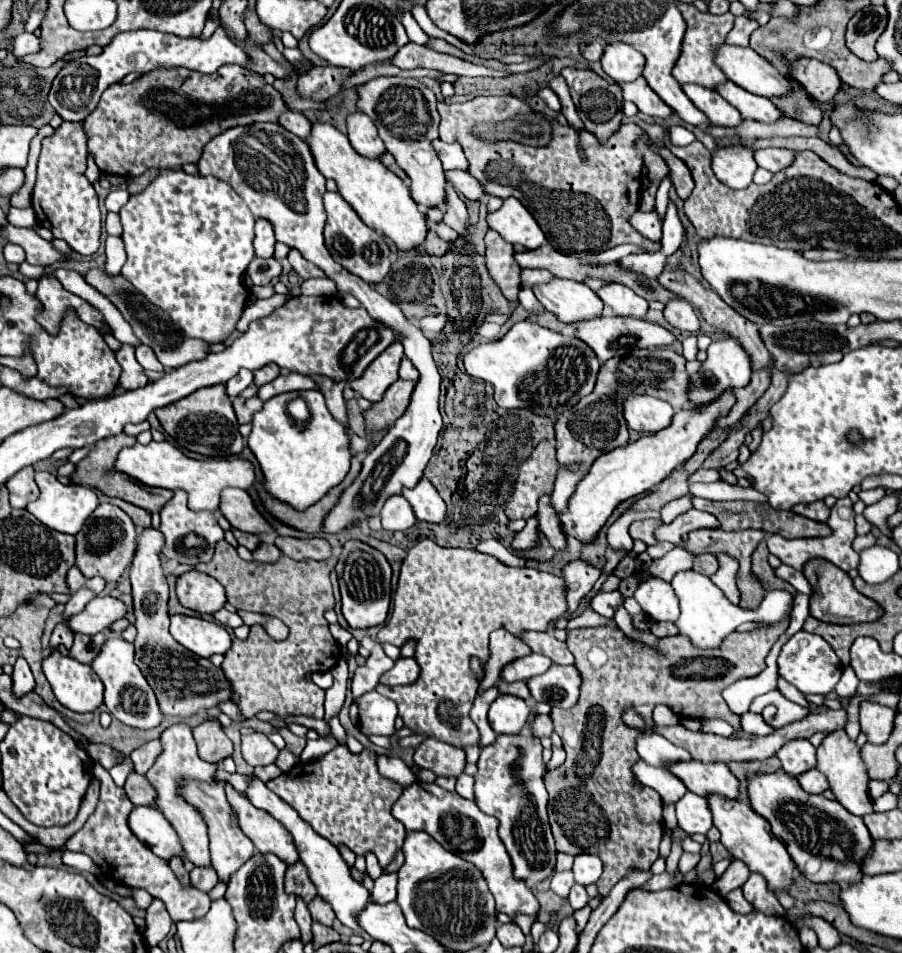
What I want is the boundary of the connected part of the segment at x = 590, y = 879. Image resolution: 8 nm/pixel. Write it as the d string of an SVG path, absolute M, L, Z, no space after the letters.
M588 853L576 855L572 871L574 871L576 883L580 883L580 885L596 883L598 877L602 875L602 863L600 863L600 859L596 859L596 855L588 855Z

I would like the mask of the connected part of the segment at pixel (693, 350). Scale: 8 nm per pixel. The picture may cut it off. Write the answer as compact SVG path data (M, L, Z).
M690 335L688 339L684 339L682 341L682 345L684 345L684 357L686 357L686 361L694 361L696 359L696 355L698 355L698 345L696 345L696 335Z

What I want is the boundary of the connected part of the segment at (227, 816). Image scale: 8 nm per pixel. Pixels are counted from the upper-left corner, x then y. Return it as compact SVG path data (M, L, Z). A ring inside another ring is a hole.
M186 781L182 795L192 803L200 813L204 815L208 823L208 835L210 835L210 857L212 857L212 867L216 869L220 881L228 881L228 875L232 875L236 869L240 869L256 851L252 841L240 831L236 811L230 807L226 797L223 784L208 785L208 783L198 783L198 781Z

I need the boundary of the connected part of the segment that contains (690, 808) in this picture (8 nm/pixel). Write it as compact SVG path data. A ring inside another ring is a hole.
M686 793L678 803L676 803L676 817L678 825L686 833L708 833L712 827L712 811L708 807L708 799L700 797L696 793Z

